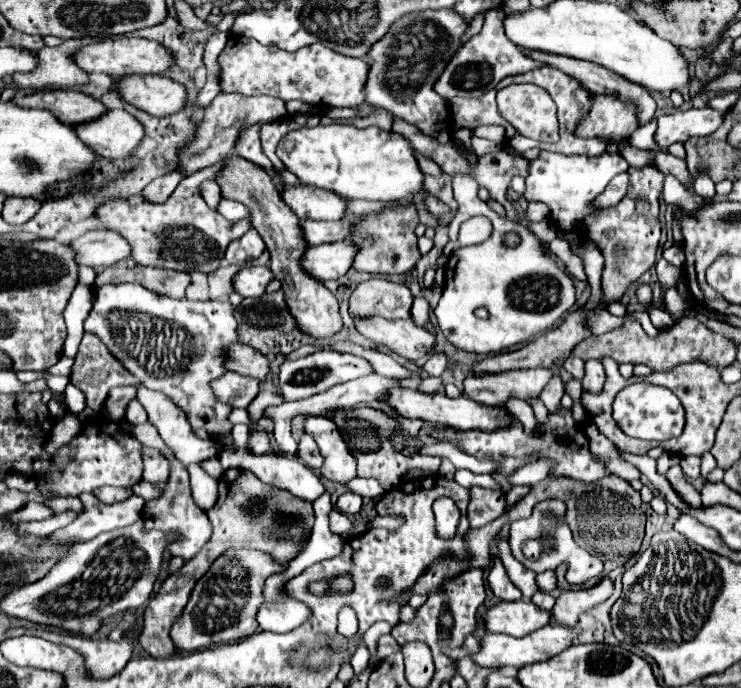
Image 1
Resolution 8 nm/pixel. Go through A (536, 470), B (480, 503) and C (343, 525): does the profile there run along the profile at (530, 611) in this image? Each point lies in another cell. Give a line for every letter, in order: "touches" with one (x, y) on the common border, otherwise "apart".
A: apart
B: apart
C: apart

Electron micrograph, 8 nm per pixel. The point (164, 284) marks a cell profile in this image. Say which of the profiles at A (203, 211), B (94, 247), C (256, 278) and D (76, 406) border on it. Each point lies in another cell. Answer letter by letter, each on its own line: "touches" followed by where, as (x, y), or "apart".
A: touches (161, 266)
B: touches (108, 266)
C: apart
D: apart

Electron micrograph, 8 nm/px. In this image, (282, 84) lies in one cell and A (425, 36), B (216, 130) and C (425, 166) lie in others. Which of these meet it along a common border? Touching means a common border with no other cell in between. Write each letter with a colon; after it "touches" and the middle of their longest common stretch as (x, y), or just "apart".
A: touches (367, 77)
B: touches (254, 95)
C: apart

